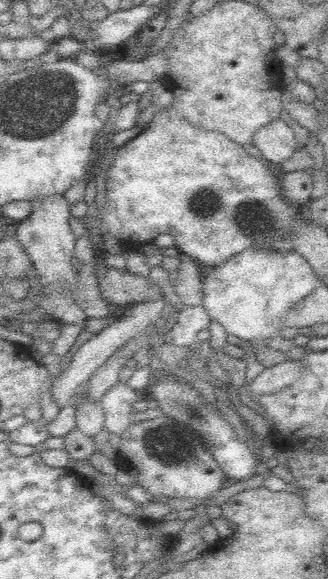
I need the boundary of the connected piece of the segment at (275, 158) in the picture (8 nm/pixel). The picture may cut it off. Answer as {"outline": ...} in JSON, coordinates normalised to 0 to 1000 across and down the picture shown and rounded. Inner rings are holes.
{"outline":[[[869,204],[787,221],[765,247],[796,261],[808,278],[845,283],[866,282],[909,257],[884,209]]]}

